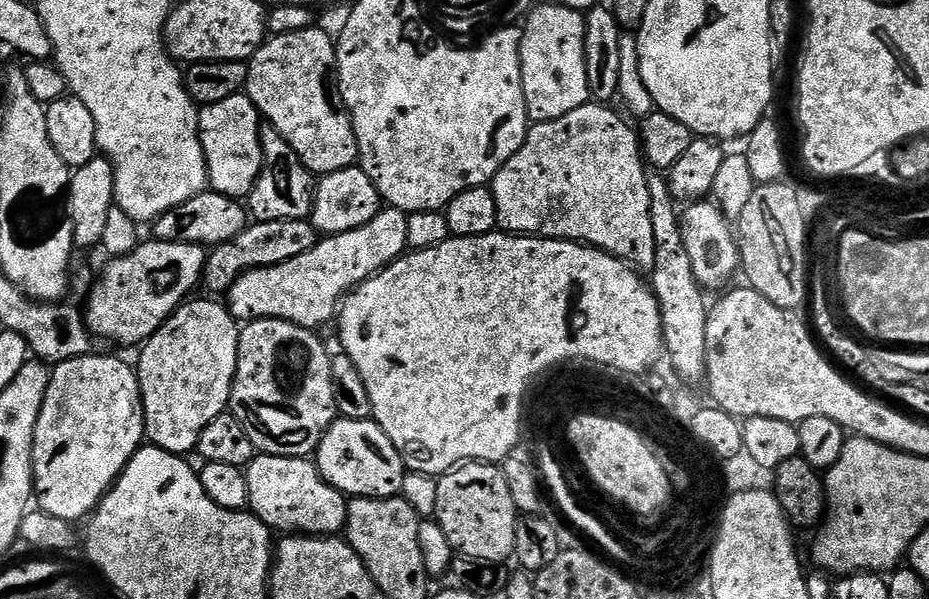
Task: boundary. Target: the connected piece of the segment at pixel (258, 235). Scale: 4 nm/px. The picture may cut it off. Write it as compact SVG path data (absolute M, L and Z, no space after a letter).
M311 219L249 223L239 238L221 244L207 253L202 277L203 287L208 287L212 291L209 293L212 294L227 294L230 286L234 286L234 282L238 282L238 278L244 272L285 264L298 258L298 254L306 254L306 250L314 250L317 243L318 233Z

